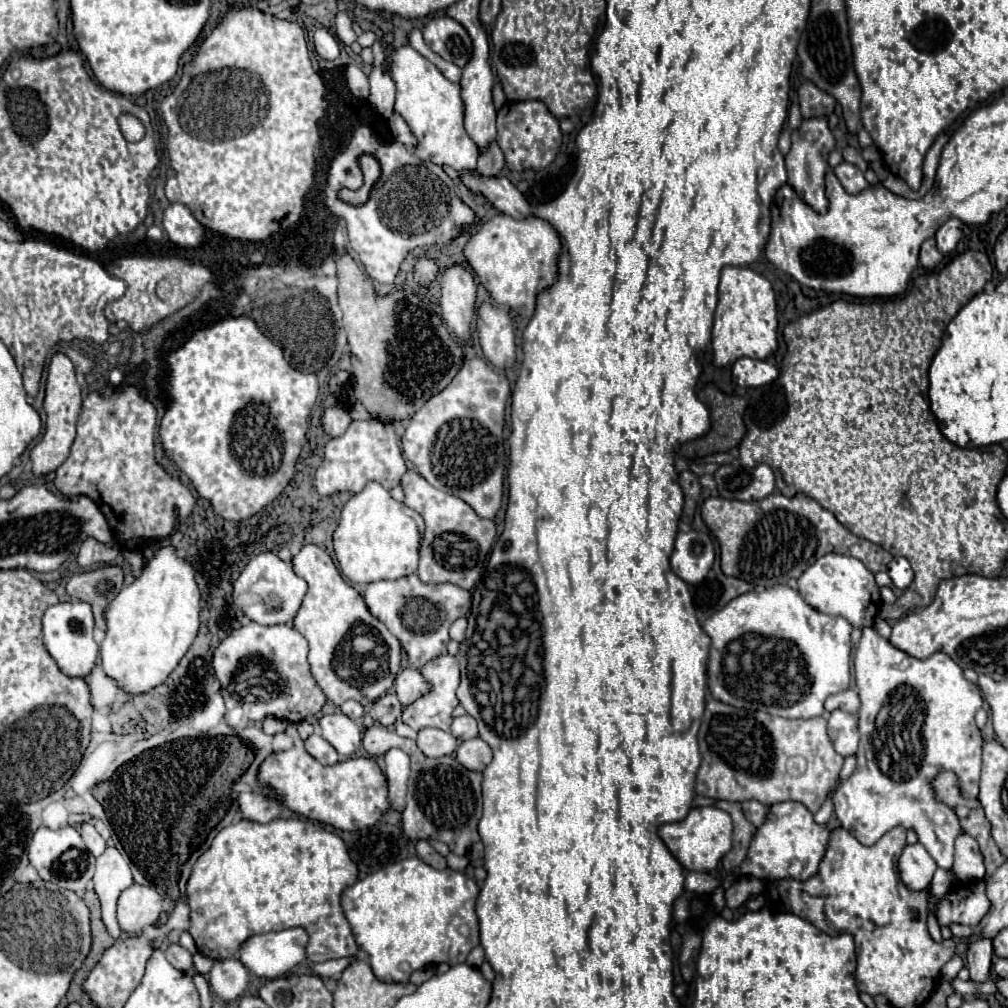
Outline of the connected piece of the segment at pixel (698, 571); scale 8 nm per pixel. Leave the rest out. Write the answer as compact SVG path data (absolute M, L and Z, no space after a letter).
M687 531L677 533L675 551L671 555L671 569L685 583L701 583L715 559L713 541L707 533Z

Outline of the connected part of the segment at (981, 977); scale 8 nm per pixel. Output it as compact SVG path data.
M977 939L969 945L967 951L967 969L971 973L971 981L985 981L991 973L991 957L993 957L993 941Z

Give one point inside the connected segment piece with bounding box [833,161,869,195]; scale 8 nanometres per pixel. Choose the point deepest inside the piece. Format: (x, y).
(854, 181)

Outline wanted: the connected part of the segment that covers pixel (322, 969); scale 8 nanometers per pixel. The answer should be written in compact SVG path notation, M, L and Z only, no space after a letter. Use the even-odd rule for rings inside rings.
M335 959L335 961L325 961L325 963L313 963L311 969L319 977L333 977L333 975L341 973L349 963L351 963L351 959Z

